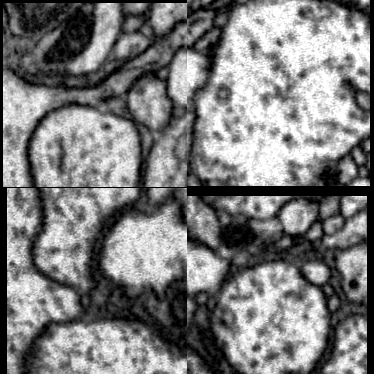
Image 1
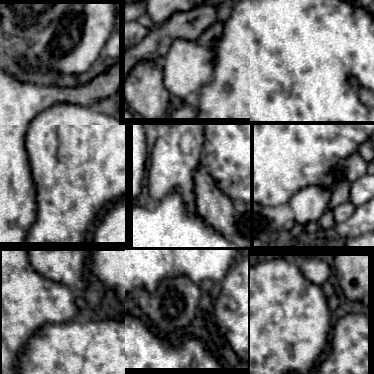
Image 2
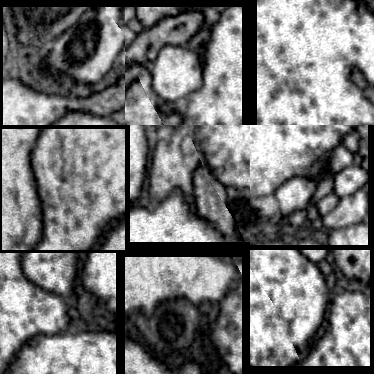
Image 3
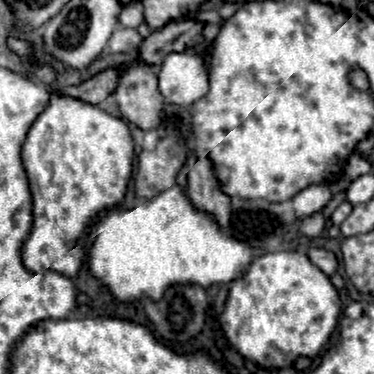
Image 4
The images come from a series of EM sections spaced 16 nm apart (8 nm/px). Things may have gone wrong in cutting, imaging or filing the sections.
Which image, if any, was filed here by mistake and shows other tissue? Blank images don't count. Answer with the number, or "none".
none

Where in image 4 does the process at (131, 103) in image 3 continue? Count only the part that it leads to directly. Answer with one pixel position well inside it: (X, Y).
(138, 97)

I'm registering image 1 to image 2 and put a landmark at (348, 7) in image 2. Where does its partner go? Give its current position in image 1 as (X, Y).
(345, 10)

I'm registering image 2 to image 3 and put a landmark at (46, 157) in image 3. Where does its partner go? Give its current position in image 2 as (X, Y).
(41, 139)

